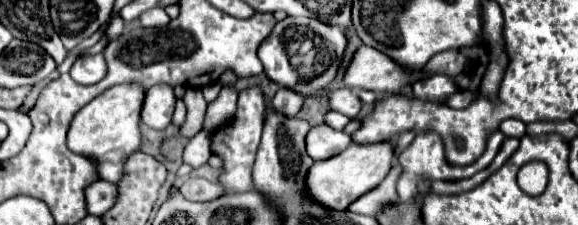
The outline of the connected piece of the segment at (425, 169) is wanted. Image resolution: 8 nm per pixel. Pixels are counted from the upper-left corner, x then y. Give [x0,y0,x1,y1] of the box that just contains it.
[396,130,506,202]

